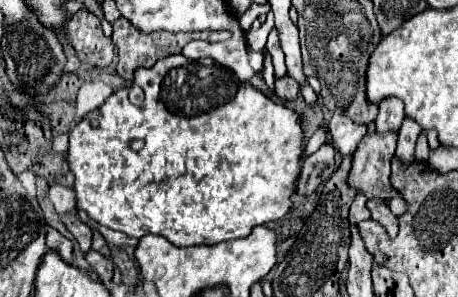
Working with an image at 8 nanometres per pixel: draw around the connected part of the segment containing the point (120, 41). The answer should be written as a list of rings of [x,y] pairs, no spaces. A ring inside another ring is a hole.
[[[119,18],[117,22],[113,22],[113,42],[117,46],[117,52],[119,52],[119,64],[117,64],[117,72],[127,80],[127,82],[133,82],[133,74],[137,68],[145,66],[145,68],[151,68],[157,60],[161,58],[167,58],[171,54],[181,54],[183,46],[189,42],[189,40],[207,40],[207,42],[223,42],[223,40],[229,40],[231,38],[231,32],[229,30],[221,30],[221,32],[203,32],[203,34],[183,34],[183,32],[163,32],[163,30],[157,30],[153,34],[145,34],[145,32],[139,32],[137,26],[129,24],[127,18]]]

